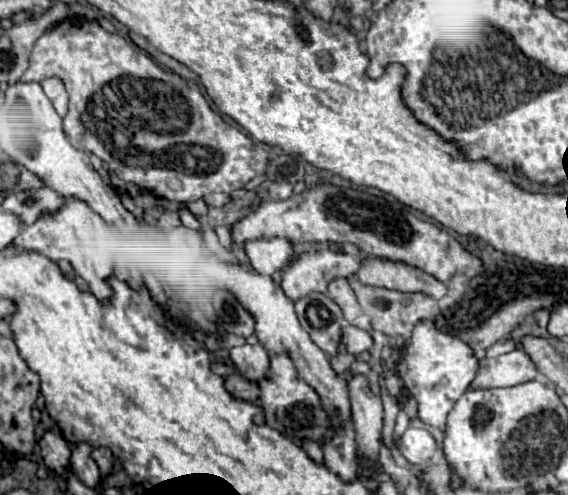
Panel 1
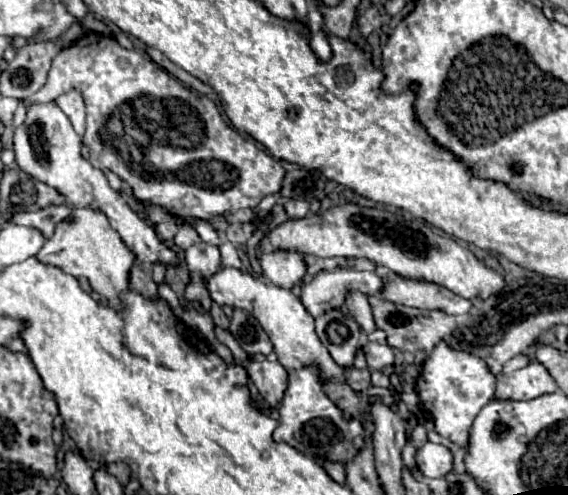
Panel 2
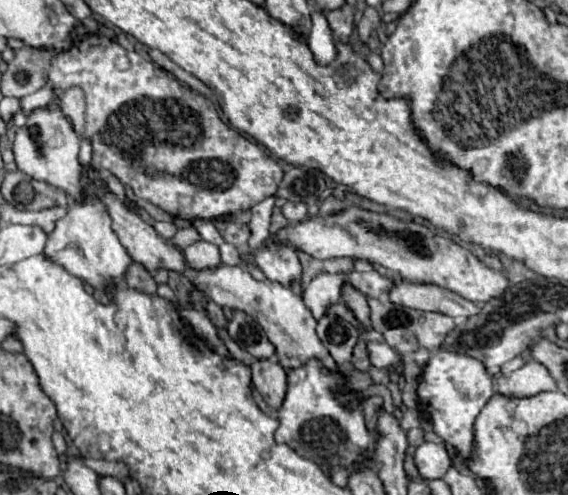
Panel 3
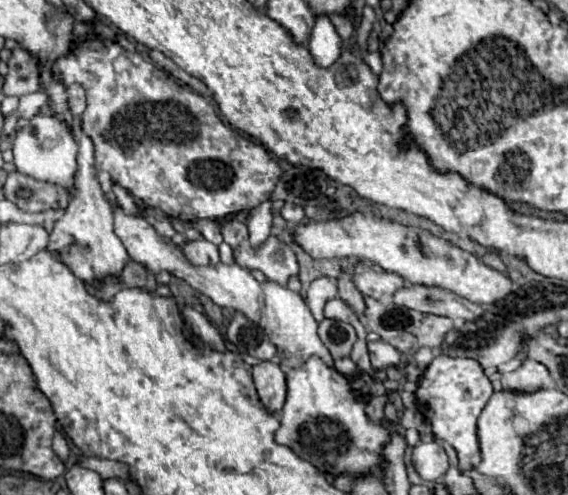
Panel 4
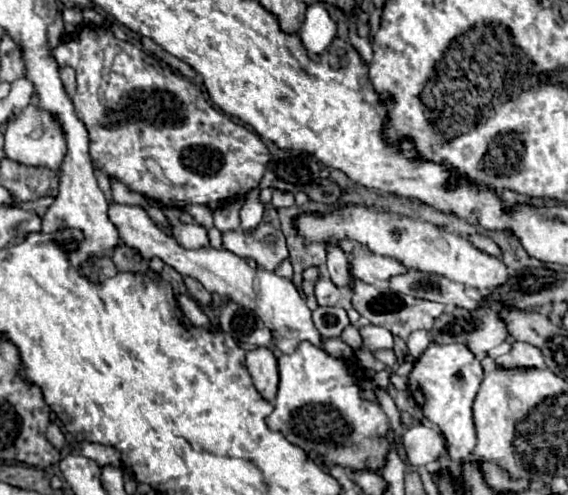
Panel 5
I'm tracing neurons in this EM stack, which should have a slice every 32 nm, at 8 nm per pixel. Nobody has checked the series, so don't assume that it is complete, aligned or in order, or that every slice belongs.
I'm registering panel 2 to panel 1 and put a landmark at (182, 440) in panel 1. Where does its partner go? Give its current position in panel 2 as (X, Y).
(201, 456)

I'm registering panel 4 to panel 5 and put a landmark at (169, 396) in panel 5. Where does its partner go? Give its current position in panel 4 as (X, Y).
(176, 410)

